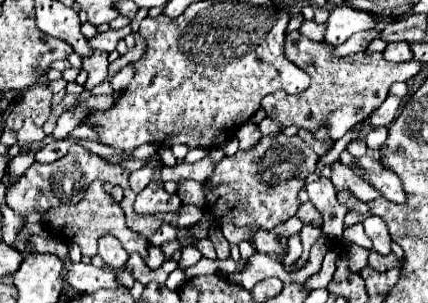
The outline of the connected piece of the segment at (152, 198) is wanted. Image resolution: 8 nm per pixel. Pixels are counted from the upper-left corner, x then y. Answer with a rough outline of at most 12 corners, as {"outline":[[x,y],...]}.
{"outline":[[160,175],[136,195],[134,211],[140,215],[176,213],[178,193],[162,187]]}

